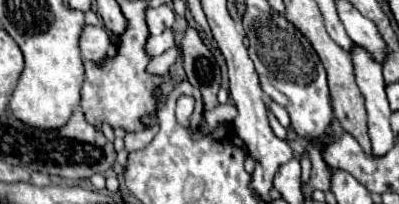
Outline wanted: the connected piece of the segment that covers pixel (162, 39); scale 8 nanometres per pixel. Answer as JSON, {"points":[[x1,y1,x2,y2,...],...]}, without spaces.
{"points":[[166,29,162,35,150,35,148,37,146,51,150,53,150,57,156,57,156,55,162,55,172,45,174,45,174,31]]}

